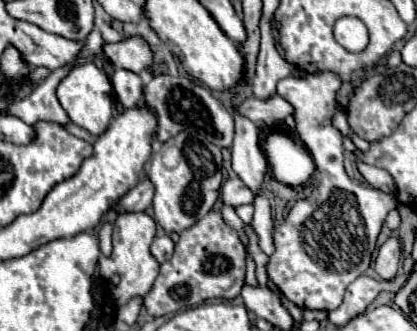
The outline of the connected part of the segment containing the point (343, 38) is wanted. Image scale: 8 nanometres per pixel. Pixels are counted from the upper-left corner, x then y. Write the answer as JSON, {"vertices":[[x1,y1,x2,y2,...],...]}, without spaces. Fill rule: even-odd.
{"vertices":[[341,17,335,23,335,39,351,53,359,53,367,47,369,35,361,19,357,17]]}

